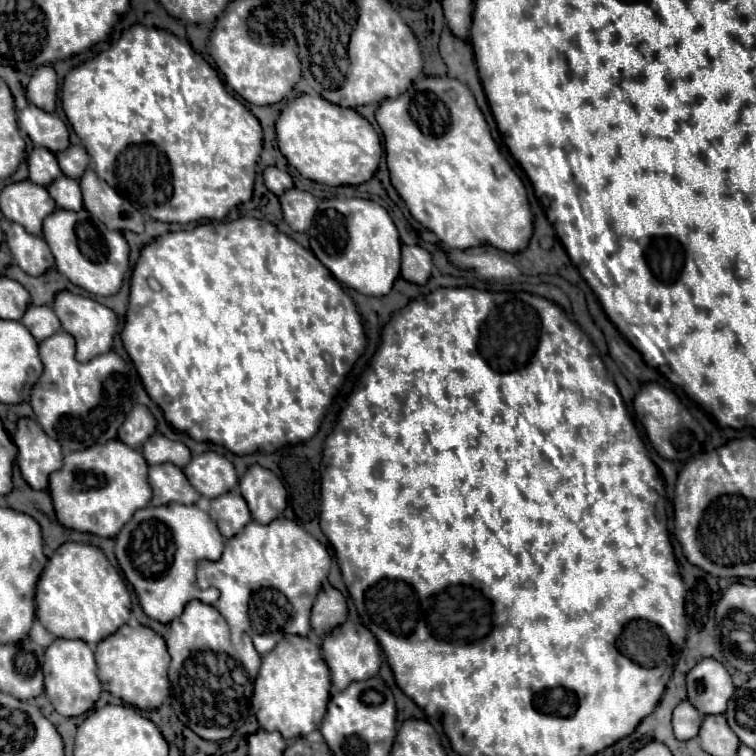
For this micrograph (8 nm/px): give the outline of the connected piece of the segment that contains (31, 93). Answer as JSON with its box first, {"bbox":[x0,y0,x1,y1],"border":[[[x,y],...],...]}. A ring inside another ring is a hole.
{"bbox":[27,65,57,111],"border":[[[51,65],[35,69],[27,85],[29,103],[41,107],[43,111],[55,111],[57,101],[57,73]]]}

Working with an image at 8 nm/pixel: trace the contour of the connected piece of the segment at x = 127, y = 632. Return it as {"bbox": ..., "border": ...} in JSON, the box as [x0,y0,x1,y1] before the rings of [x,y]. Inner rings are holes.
{"bbox":[95,625,171,709],"border":[[[123,625],[113,635],[99,641],[95,649],[95,661],[103,687],[129,705],[135,705],[139,709],[157,709],[169,695],[167,669],[171,655],[167,651],[165,639],[145,625]]]}

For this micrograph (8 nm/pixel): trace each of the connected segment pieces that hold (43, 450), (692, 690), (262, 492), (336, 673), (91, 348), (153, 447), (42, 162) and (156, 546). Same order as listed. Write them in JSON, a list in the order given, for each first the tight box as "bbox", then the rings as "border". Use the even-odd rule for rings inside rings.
[{"bbox":[13,417,61,489],"border":[[[21,417],[17,421],[13,441],[19,449],[17,463],[23,479],[33,489],[47,489],[49,473],[61,467],[61,445],[55,439],[49,439],[29,417]]]},{"bbox":[687,659,733,715],"border":[[[701,659],[687,673],[687,699],[701,711],[701,715],[725,713],[733,691],[731,675],[717,659]]]},{"bbox":[239,465,287,523],"border":[[[251,465],[239,481],[239,491],[257,523],[269,523],[287,505],[287,491],[279,477],[261,465]]]},{"bbox":[323,621,381,691],"border":[[[345,621],[335,635],[325,635],[323,639],[323,655],[331,671],[331,681],[335,689],[343,691],[351,681],[361,681],[377,675],[381,657],[379,657],[379,643],[373,639],[373,633],[361,625],[361,623],[351,623]]]},{"bbox":[53,291,117,363],"border":[[[59,291],[53,299],[53,311],[61,321],[61,327],[75,337],[75,359],[79,363],[87,363],[93,357],[111,351],[113,337],[117,331],[117,315],[105,307],[103,303],[97,303],[95,299],[75,295],[71,291]]]},{"bbox":[141,433,191,467],"border":[[[153,433],[141,447],[143,457],[149,465],[155,463],[173,463],[177,467],[185,467],[189,463],[191,453],[181,441],[171,441],[161,433]]]},{"bbox":[27,147,61,187],"border":[[[33,147],[33,151],[27,157],[27,165],[29,179],[41,187],[47,187],[53,179],[57,179],[57,175],[61,175],[55,153],[51,153],[45,147]]]},{"bbox":[115,503,225,623],"border":[[[169,503],[161,507],[137,509],[129,523],[115,537],[115,557],[133,585],[143,611],[159,621],[171,623],[181,615],[189,599],[201,599],[213,605],[219,591],[209,587],[201,589],[195,579],[195,563],[199,559],[219,559],[225,545],[225,537],[217,531],[217,525],[205,511],[195,505]]]}]

